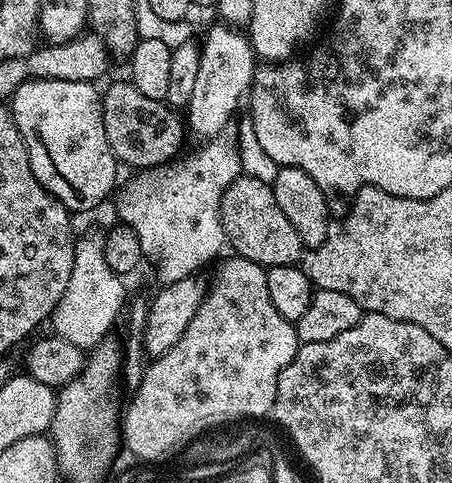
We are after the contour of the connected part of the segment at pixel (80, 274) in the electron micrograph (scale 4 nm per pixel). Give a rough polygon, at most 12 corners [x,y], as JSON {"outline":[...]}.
{"outline":[[78,235],[51,317],[74,348],[105,340],[126,307],[104,235]]}

